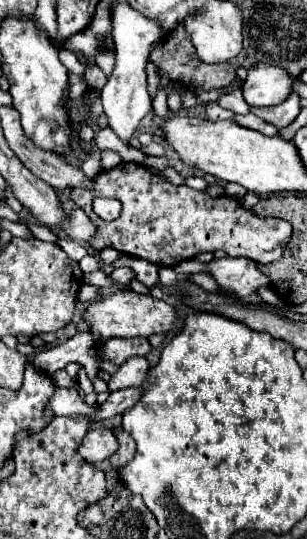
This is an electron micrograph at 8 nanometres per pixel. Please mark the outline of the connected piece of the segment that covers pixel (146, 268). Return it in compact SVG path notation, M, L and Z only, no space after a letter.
M123 255L121 259L115 261L115 267L129 267L129 269L133 269L135 275L139 277L139 281L145 287L153 287L153 285L159 283L159 267L155 263L151 263L151 261Z

